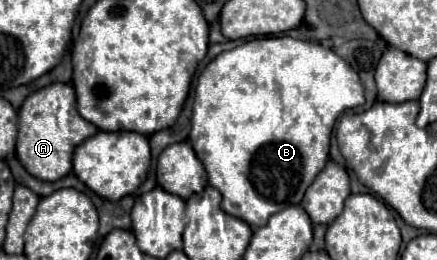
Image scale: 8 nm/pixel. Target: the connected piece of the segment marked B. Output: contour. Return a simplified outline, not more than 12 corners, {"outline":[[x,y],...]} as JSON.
{"outline":[[246,41],[198,77],[188,143],[250,227],[298,205],[338,115],[332,49]]}

